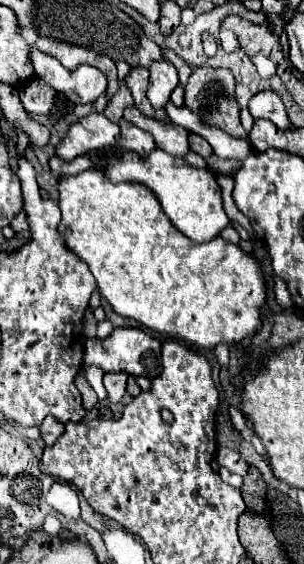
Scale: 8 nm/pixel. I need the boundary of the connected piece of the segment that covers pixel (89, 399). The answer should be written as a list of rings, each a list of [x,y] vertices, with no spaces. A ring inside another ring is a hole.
[[[80,372],[80,374],[76,376],[76,386],[78,386],[80,394],[82,394],[82,406],[84,406],[86,410],[94,408],[94,404],[98,402],[98,396],[96,396],[96,392],[92,390],[92,386],[88,386],[88,382],[86,382],[86,378],[84,378],[84,372]]]

